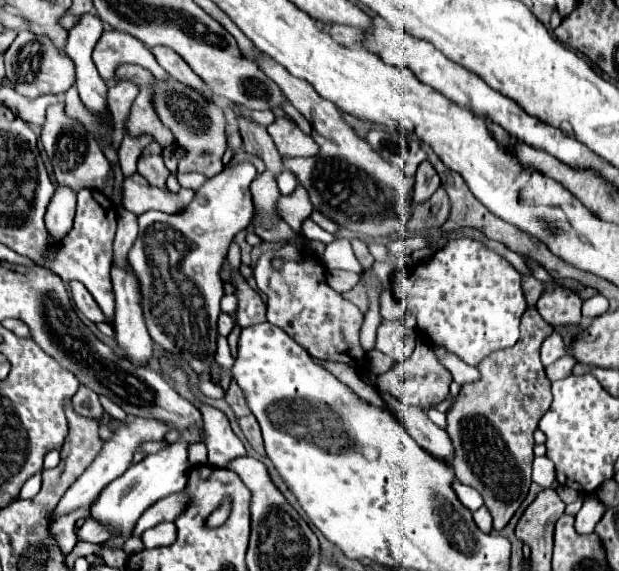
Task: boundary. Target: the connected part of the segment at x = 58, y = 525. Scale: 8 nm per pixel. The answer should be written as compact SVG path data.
M91 505L87 507L81 507L81 509L75 509L67 515L61 515L59 519L53 521L51 525L51 533L53 537L57 539L59 547L65 551L65 553L71 553L75 543L77 543L77 537L75 537L75 523L79 519L87 519L91 515Z

